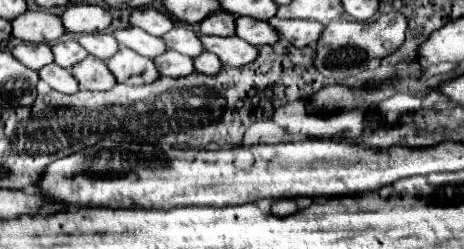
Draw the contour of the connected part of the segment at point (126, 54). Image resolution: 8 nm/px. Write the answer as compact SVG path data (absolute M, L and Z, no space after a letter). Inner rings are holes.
M120 48L108 62L112 74L116 74L116 80L120 84L128 86L140 86L140 84L152 84L160 78L160 70L156 68L152 58L146 58L130 48Z

